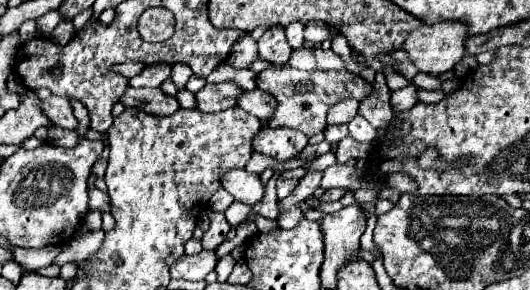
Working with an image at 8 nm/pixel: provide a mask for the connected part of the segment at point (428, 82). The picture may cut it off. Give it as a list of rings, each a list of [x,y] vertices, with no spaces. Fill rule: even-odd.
[[[418,74],[412,84],[416,84],[418,88],[426,88],[426,90],[436,90],[440,88],[440,78],[432,76],[432,74]]]

